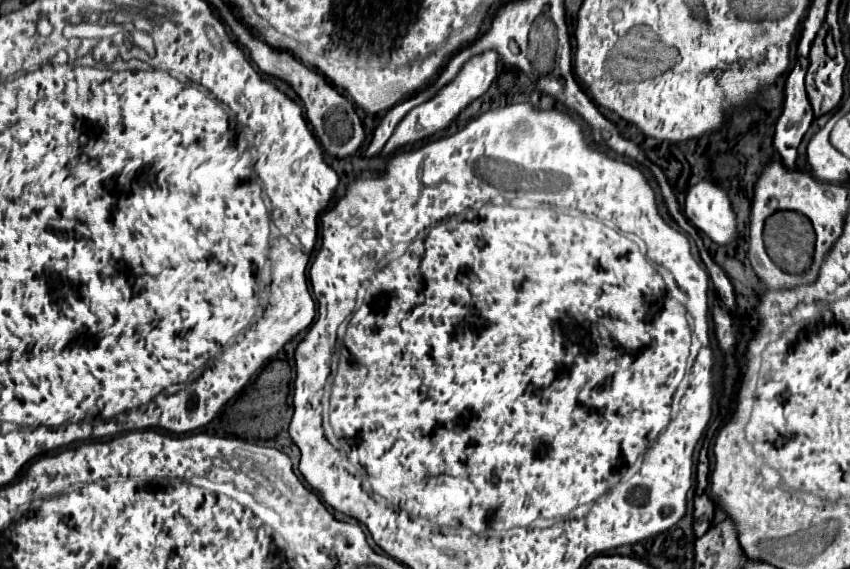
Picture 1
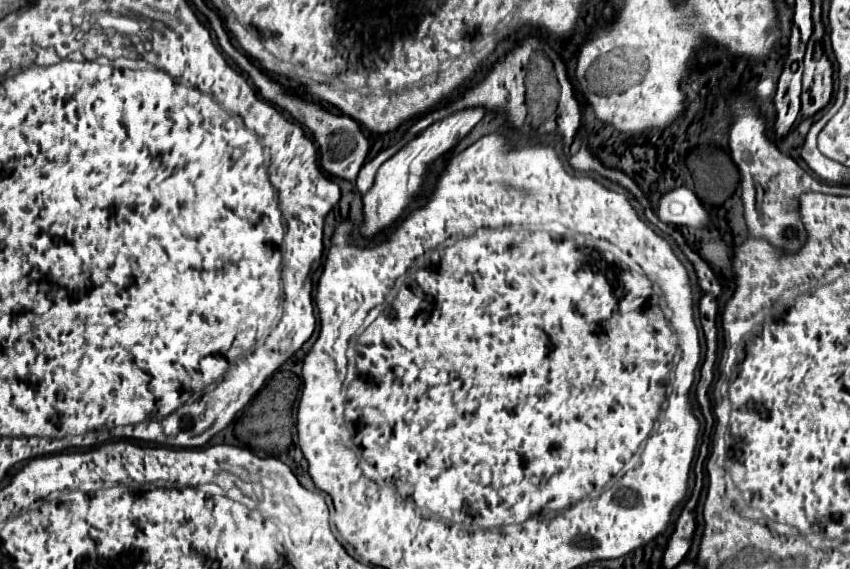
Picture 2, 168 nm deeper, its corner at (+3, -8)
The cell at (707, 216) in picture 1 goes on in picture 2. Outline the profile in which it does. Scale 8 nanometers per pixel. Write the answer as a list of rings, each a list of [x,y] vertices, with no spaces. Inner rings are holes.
[[[677,187],[665,193],[659,201],[657,217],[669,225],[683,225],[695,229],[703,229],[709,223],[709,211],[687,187]]]

